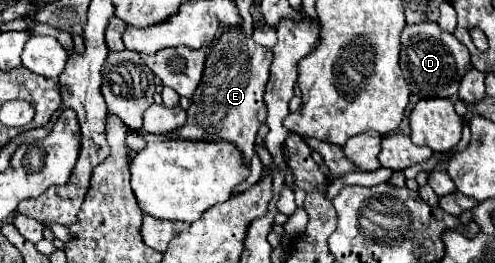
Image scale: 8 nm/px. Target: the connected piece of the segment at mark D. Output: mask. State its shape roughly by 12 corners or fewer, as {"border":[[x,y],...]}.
{"border":[[435,22],[401,32],[411,94],[453,98],[469,52]]}

